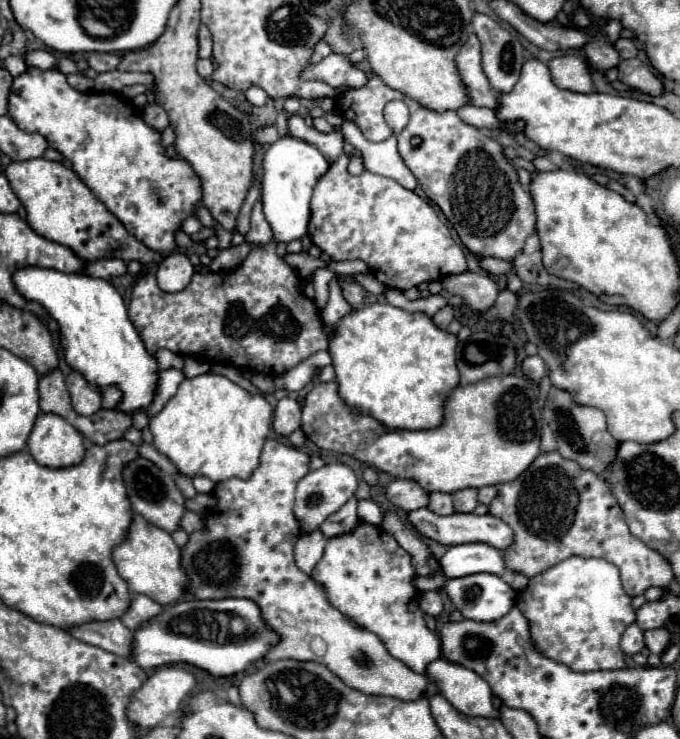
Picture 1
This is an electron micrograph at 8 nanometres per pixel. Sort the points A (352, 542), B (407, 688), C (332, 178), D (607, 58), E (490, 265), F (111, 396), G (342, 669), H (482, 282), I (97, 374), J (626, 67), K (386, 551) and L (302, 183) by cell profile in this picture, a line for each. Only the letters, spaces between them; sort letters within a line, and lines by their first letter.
A K
B G
C
D
E
F
H
I
J
L

